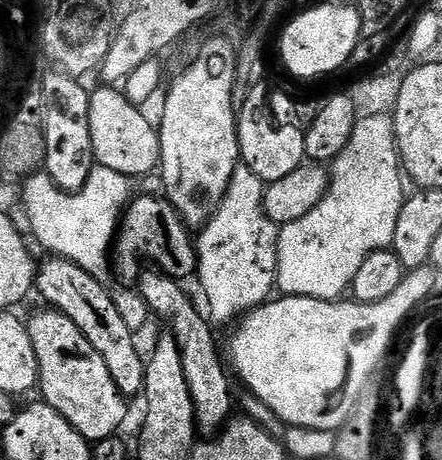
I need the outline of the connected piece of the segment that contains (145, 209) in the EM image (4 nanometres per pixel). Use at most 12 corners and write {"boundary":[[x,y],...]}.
{"boundary":[[159,196],[127,204],[113,268],[136,279],[152,260],[179,282],[196,275],[196,241]]}

